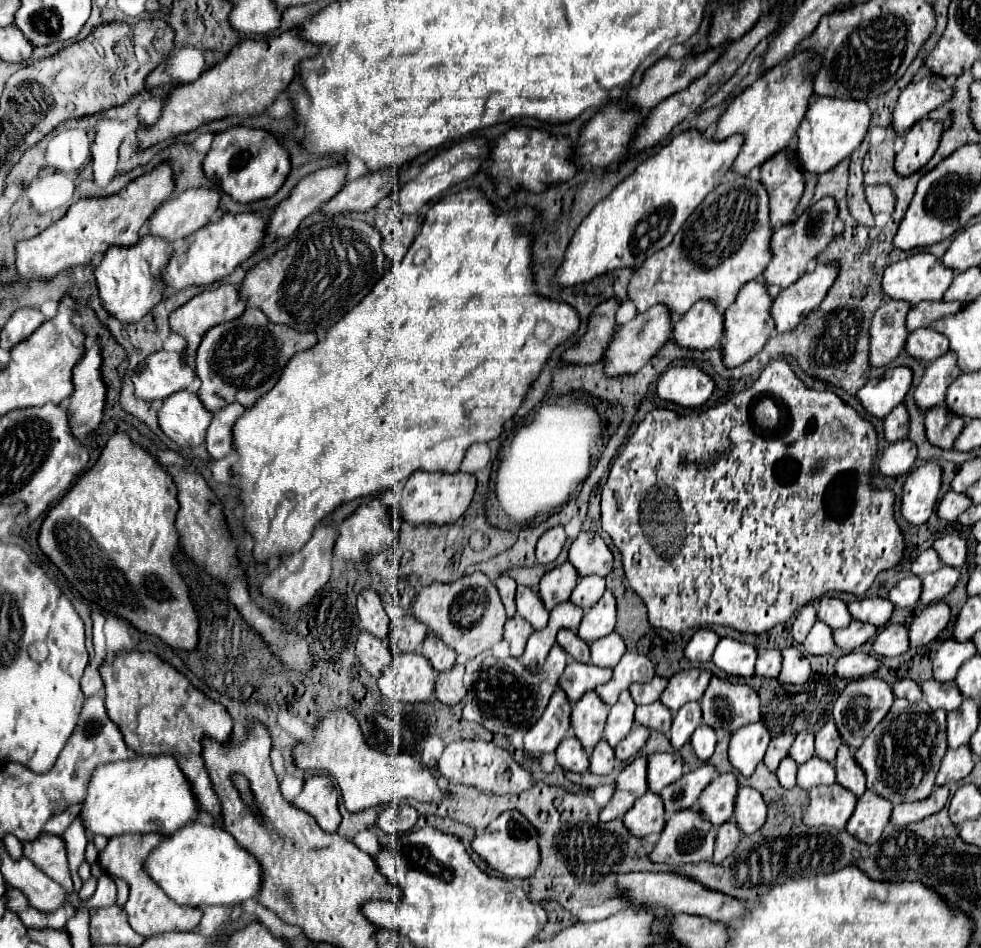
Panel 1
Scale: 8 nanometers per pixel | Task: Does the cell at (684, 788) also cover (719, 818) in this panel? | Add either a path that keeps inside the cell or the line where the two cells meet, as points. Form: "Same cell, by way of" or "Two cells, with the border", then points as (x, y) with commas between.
Two cells, with the border (697, 805), (704, 788), (707, 788), (719, 773)

